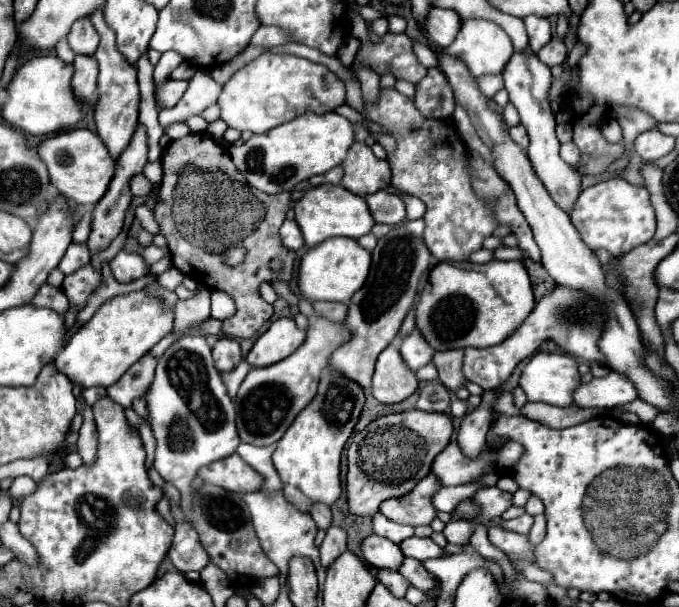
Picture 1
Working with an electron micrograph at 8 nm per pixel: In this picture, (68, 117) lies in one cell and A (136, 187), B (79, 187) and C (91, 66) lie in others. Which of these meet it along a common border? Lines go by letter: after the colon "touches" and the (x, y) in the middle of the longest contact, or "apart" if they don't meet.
A: apart
B: touches (62, 131)
C: touches (72, 88)

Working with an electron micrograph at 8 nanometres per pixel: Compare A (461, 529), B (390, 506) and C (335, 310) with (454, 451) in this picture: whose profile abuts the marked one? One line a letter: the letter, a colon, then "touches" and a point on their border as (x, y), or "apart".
A: apart
B: touches (436, 477)
C: apart

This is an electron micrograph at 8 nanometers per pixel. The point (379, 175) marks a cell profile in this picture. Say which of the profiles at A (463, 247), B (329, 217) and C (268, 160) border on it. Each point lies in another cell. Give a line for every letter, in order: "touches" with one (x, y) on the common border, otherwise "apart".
A: touches (390, 170)
B: touches (351, 191)
C: touches (347, 153)

